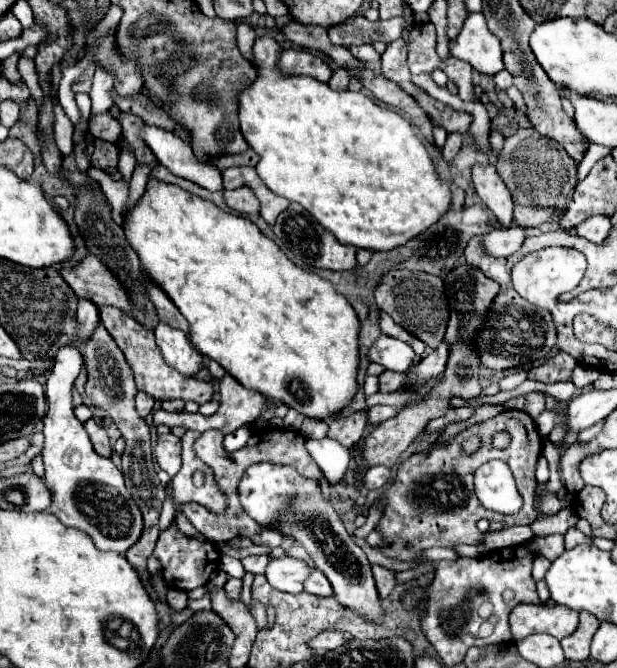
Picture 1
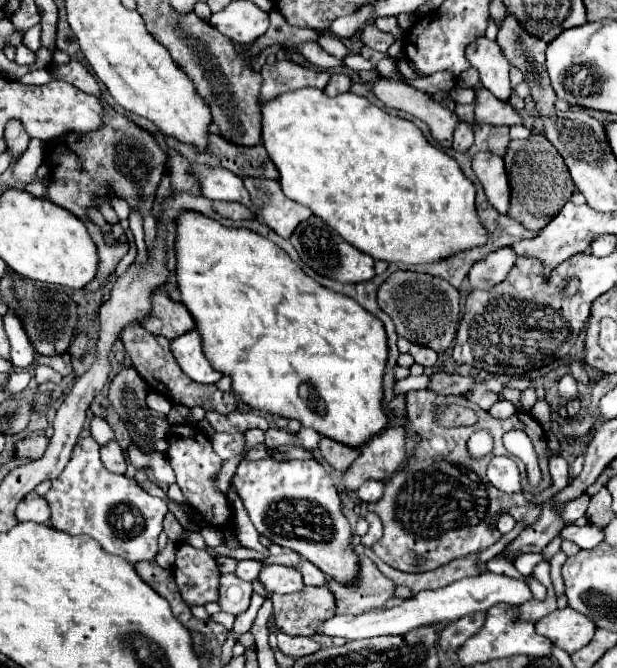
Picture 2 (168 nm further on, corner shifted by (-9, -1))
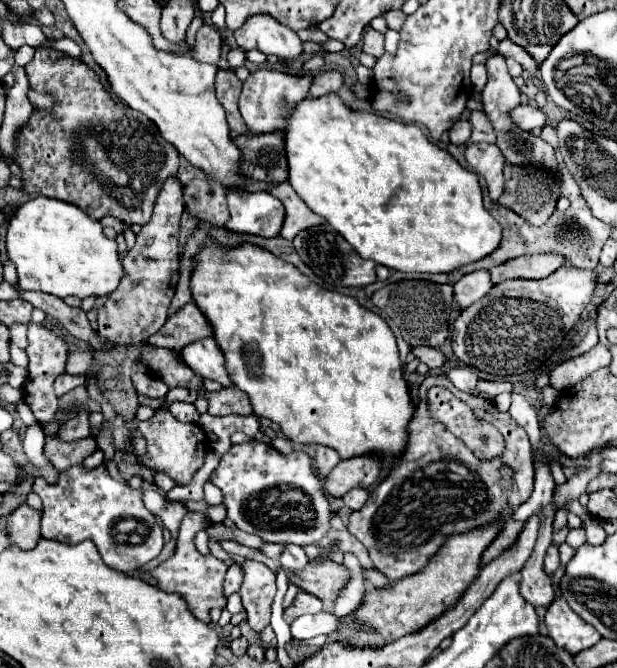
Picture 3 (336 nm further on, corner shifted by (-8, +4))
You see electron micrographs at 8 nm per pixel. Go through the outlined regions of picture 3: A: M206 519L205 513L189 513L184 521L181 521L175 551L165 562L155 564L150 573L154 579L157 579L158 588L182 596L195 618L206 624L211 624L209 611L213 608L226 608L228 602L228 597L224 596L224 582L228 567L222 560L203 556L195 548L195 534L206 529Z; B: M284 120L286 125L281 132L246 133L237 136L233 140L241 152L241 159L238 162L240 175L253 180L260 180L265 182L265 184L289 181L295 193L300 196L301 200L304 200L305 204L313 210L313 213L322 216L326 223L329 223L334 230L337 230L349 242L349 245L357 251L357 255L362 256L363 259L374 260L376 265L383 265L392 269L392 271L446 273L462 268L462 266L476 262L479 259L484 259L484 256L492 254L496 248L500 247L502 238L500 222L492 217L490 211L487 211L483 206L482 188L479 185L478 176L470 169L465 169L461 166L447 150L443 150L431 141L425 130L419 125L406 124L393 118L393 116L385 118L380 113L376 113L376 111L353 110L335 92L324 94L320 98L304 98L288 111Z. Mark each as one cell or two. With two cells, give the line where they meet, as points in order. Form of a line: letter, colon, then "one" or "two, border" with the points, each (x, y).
A: one
B: two, border (281, 132), (285, 156), (288, 180)

